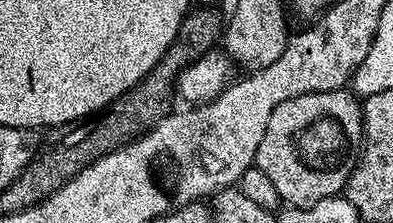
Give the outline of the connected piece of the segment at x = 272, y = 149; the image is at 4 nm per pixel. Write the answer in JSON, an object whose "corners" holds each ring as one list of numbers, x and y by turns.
{"corners":[[352,90,324,91,323,93,307,93,299,97,291,97,271,113,271,121,267,121,267,133,263,133,263,141,259,141,256,166,279,189,279,197,289,207,313,207,315,201,323,201,323,197,340,195,345,190,345,183,357,168,361,158,365,134,361,120,361,103]]}

